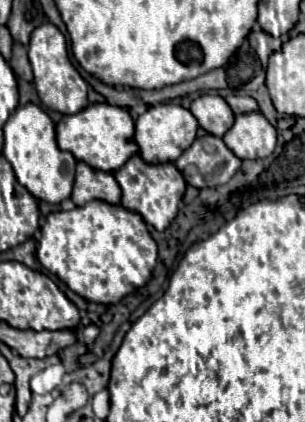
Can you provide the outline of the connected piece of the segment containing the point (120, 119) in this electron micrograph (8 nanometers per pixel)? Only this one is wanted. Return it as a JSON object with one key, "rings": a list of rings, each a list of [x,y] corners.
{"rings":[[[93,103],[79,113],[63,115],[63,119],[57,123],[57,145],[59,149],[73,153],[77,161],[87,161],[87,165],[93,169],[117,171],[131,155],[139,151],[133,133],[135,121],[127,109],[109,103]]]}

